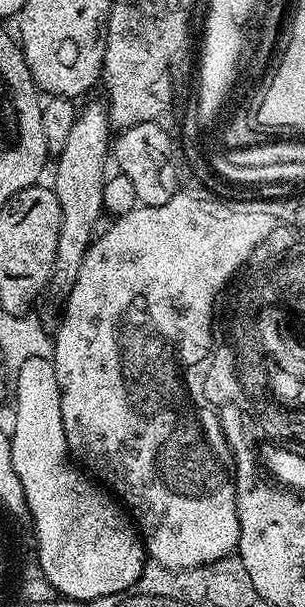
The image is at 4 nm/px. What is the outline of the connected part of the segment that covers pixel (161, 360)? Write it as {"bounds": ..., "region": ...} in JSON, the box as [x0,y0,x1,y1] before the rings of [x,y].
{"bounds":[52,191,276,569],"region":[[[179,191],[168,199],[168,203],[163,205],[142,205],[134,208],[130,213],[119,216],[114,221],[115,225],[107,233],[99,232],[95,236],[94,243],[84,255],[80,263],[80,279],[76,279],[76,287],[72,287],[70,298],[66,300],[66,307],[61,314],[53,334],[53,356],[52,360],[56,367],[56,379],[60,383],[60,411],[64,419],[64,435],[66,436],[66,447],[70,450],[73,460],[77,462],[83,470],[89,471],[127,510],[133,511],[132,520],[141,536],[142,544],[151,562],[163,565],[166,569],[196,569],[204,565],[211,565],[213,561],[218,561],[222,557],[231,556],[238,547],[238,508],[236,507],[236,495],[234,494],[234,482],[231,474],[222,470],[222,461],[218,457],[211,460],[206,453],[205,446],[208,444],[204,433],[196,431],[194,421],[192,425],[186,425],[188,433],[180,431],[172,435],[174,441],[162,441],[162,427],[166,427],[166,419],[162,421],[162,411],[158,409],[160,405],[160,395],[170,393],[172,385],[166,385],[168,381],[168,371],[172,371],[170,363],[170,349],[166,349],[163,341],[158,341],[158,336],[154,329],[150,329],[150,313],[182,313],[186,305],[211,305],[216,299],[214,291],[222,285],[223,278],[227,277],[231,269],[246,257],[249,249],[253,248],[253,242],[261,241],[267,230],[274,225],[276,214],[276,201],[239,201],[237,199],[223,199],[209,192],[186,193]]]}

